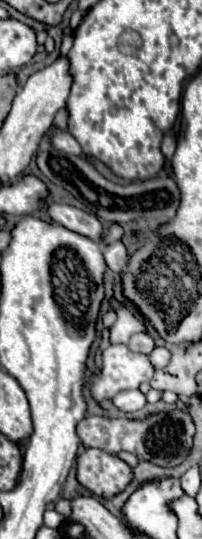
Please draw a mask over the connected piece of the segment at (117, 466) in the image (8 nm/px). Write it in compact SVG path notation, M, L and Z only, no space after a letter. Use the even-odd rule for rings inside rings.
M85 449L77 457L77 479L97 497L111 497L131 481L131 467L101 449Z

